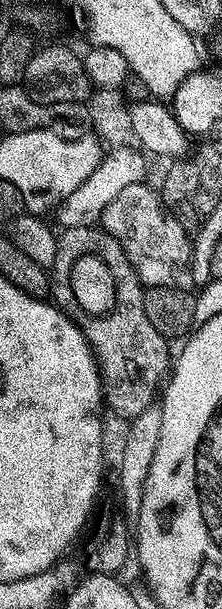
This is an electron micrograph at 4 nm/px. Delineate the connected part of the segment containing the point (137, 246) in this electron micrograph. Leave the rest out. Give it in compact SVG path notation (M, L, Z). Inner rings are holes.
M146 183L136 184L124 188L116 199L104 207L100 220L100 228L108 235L112 235L120 243L128 263L136 271L136 275L146 287L178 287L190 289L192 278L190 275L190 255L192 252L191 234L186 234L186 229L181 225L181 220L173 221L161 196L149 189Z

